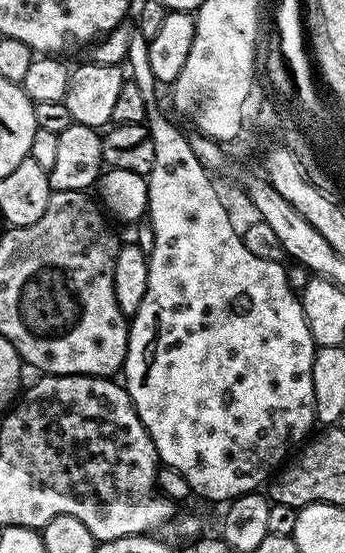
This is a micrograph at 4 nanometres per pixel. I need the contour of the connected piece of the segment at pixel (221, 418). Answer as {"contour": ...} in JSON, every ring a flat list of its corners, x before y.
{"contour":[[138,32,132,33,129,40,126,65,129,74,141,88,141,96,147,105,146,121,149,123,151,139,153,140,153,168,145,176,148,186,148,204,146,217,153,228,156,236,156,247,148,257,149,264,149,288,145,288,145,300,141,300,141,308,130,319,127,332,127,355,123,361,121,371,122,381,127,388,127,394,131,397,131,403,135,405,137,416,141,424,149,432,153,440,155,450,159,454,160,463,166,469,176,470,188,482,188,488,192,495,200,494,211,502,226,504,233,498,240,498,243,494,258,491,259,486,268,481,288,461,289,455,300,444,307,441,312,433,311,425,316,425,315,405,313,404,313,356,316,352,315,341,309,332,309,324,305,324,305,312,300,295,296,293,288,278,288,267,274,262,271,258,262,258,254,254,243,243,241,235,235,231,231,223,231,214,227,211,225,203,219,199,215,186,211,183,212,175,201,164,201,160,191,150,191,139,185,133,182,134,169,119,163,115,161,107,155,103,155,89,157,83,153,76,153,68,149,68,149,56,147,55,148,39]]}

